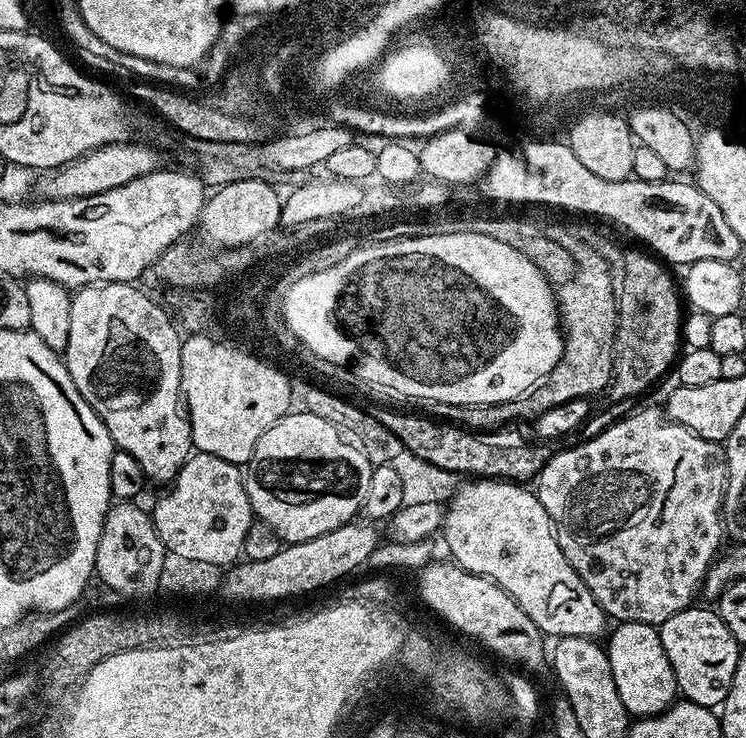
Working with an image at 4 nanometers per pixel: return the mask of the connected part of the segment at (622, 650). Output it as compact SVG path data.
M625 620L606 636L606 651L610 658L610 670L614 673L614 686L618 686L618 698L626 706L629 717L643 718L665 712L677 699L676 675L662 650L662 638L657 625Z

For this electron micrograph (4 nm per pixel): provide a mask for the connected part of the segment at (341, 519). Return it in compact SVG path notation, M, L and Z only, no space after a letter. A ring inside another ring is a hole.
M289 411L287 416L274 422L262 438L258 438L254 454L243 469L244 485L253 517L259 523L270 526L284 544L297 544L341 528L355 517L352 516L355 512L357 515L363 509L373 467L366 457L354 450L354 446L350 446L350 442L340 437L330 422L314 414Z

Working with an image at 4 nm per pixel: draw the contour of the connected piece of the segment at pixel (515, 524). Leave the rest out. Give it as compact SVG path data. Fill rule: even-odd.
M476 478L471 482L464 482L460 489L452 496L452 501L446 504L442 535L444 544L453 561L473 572L492 580L526 614L537 624L548 638L561 636L590 636L600 638L605 635L606 617L604 611L598 606L594 594L590 594L588 587L578 578L574 566L566 562L566 554L556 541L556 532L552 529L552 520L546 514L542 502L536 497L535 491L526 489L516 482L509 482L499 478Z

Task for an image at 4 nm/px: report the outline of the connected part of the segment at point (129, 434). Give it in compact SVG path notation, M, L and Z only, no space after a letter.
M135 283L87 284L72 297L70 338L62 353L78 394L90 402L94 414L102 418L113 445L119 451L138 458L145 477L159 486L167 486L194 451L192 424L180 390L181 333L170 319Z

